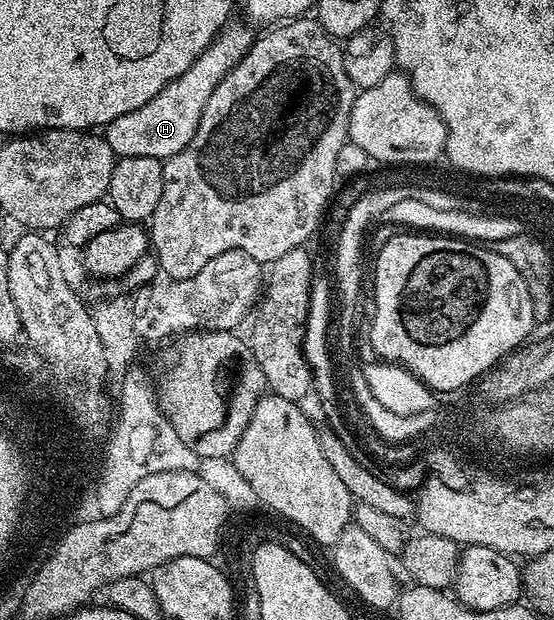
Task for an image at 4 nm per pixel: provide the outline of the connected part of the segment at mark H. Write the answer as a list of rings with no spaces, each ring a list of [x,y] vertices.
[[[227,23],[226,27],[220,29],[218,36],[207,46],[152,102],[144,102],[136,110],[128,114],[120,114],[111,124],[105,125],[104,135],[108,146],[112,146],[115,157],[121,158],[156,158],[163,162],[170,156],[180,154],[188,142],[192,142],[192,134],[196,134],[196,126],[200,124],[200,114],[204,114],[204,106],[208,106],[208,98],[212,98],[212,90],[220,86],[220,82],[240,63],[254,45],[256,32],[249,23],[234,24]]]

